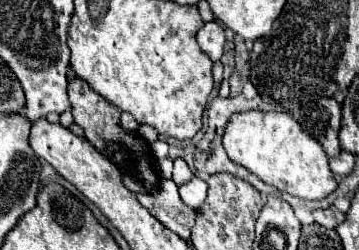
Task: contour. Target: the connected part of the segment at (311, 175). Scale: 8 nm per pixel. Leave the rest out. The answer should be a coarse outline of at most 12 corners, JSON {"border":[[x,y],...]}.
{"border":[[238,112],[222,144],[280,192],[338,188],[290,112]]}

